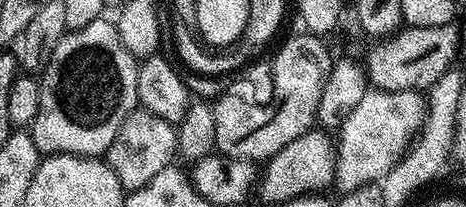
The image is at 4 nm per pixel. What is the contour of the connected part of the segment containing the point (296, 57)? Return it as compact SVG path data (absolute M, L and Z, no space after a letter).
M315 35L291 37L279 49L275 62L270 62L271 101L266 105L257 105L245 99L240 105L234 105L229 98L220 96L213 105L213 131L215 132L215 149L222 156L233 159L245 159L256 163L266 162L268 157L277 155L281 147L289 147L293 139L305 135L316 124L321 103L321 91L325 91L325 79L333 64L333 57L327 54L320 38Z

